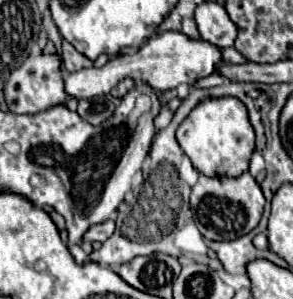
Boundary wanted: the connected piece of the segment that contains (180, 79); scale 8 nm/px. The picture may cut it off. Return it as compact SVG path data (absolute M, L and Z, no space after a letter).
M165 31L149 37L133 55L121 55L115 59L109 59L105 67L97 69L81 69L77 73L69 73L65 79L65 89L71 97L77 99L89 99L97 95L107 95L119 81L125 77L131 77L133 81L147 81L157 93L163 93L167 89L175 89L179 83L195 85L195 81L213 75L213 69L223 63L223 53L217 49L217 45L209 45L209 41L191 39L177 31Z

